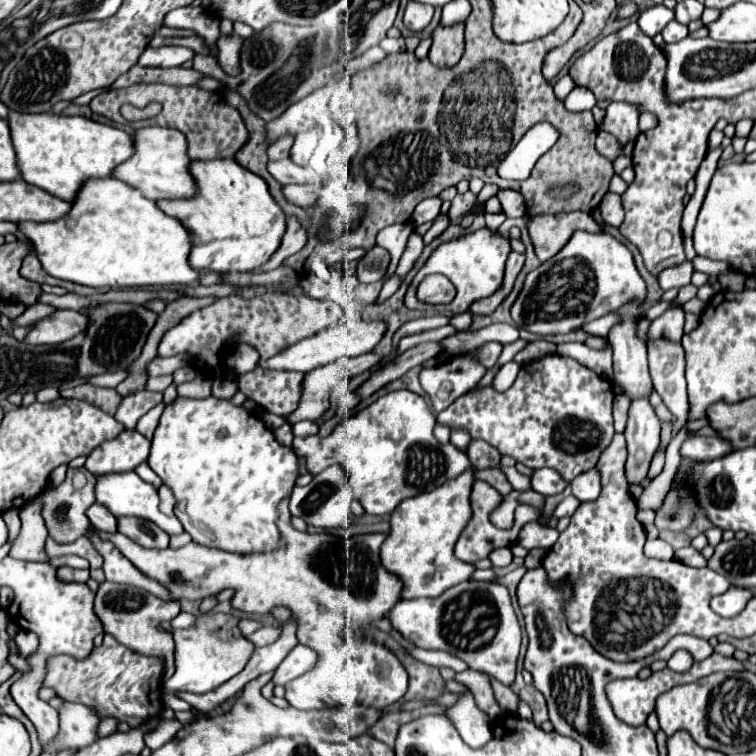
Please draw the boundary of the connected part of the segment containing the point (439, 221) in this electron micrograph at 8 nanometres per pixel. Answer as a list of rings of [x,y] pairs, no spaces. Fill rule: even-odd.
[[[439,215],[439,217],[435,219],[433,227],[423,235],[423,243],[425,243],[425,245],[429,245],[435,237],[439,237],[439,235],[447,229],[447,223],[449,223],[449,217],[447,217],[447,215]]]

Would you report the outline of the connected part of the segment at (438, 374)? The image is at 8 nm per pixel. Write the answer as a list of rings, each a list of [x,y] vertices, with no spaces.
[[[459,357],[449,363],[423,369],[419,375],[419,383],[425,393],[431,397],[437,413],[447,409],[457,397],[469,393],[481,377],[485,375],[485,367],[473,359]]]

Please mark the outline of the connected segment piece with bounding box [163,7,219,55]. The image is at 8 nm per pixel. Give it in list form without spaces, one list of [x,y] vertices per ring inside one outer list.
[[[179,7],[169,11],[163,17],[165,27],[177,27],[177,29],[191,29],[199,37],[205,39],[209,55],[215,55],[217,51],[217,39],[219,39],[219,19],[201,11],[201,7]]]

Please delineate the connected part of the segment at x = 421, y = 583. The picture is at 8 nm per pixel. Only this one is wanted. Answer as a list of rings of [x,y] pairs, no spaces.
[[[465,471],[435,491],[405,499],[405,503],[401,503],[391,513],[391,529],[381,545],[381,565],[401,579],[401,599],[433,599],[439,597],[445,589],[471,579],[475,567],[459,561],[453,555],[453,545],[471,517],[471,485],[473,471]]]

